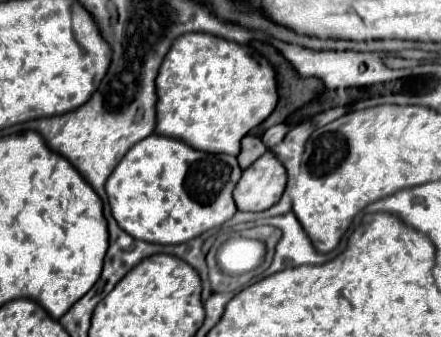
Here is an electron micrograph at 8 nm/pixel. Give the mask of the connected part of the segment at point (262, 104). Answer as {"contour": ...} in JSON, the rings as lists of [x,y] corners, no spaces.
{"contour":[[[190,32],[174,40],[170,52],[166,54],[160,74],[156,78],[158,92],[158,122],[156,134],[178,138],[196,150],[206,150],[212,154],[232,154],[238,156],[240,140],[258,124],[262,124],[278,104],[276,72],[272,64],[258,56],[250,46],[224,40],[206,32]]]}

